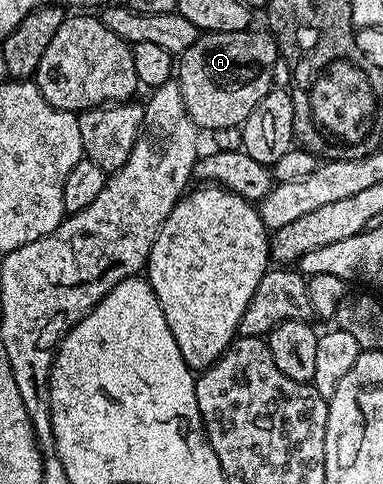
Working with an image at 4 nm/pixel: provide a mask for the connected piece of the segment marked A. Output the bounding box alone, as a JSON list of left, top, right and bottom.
[176,29,280,133]

